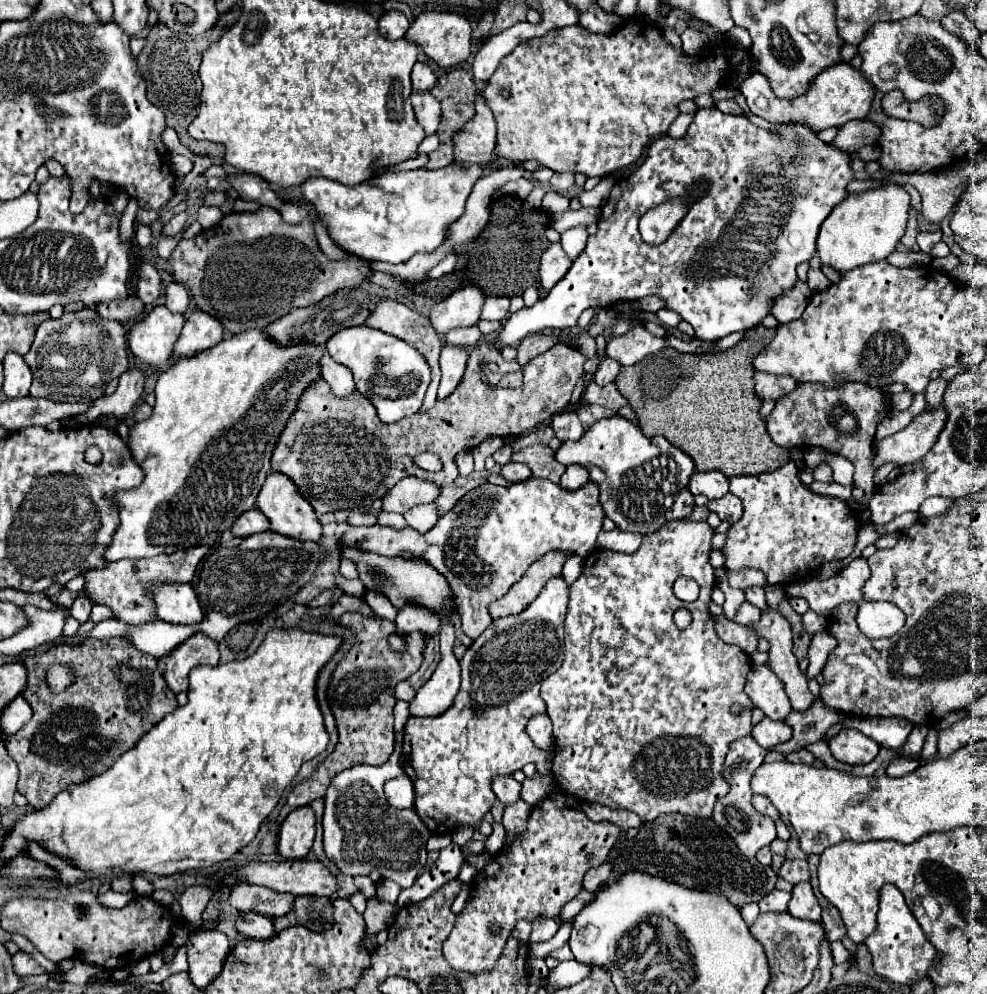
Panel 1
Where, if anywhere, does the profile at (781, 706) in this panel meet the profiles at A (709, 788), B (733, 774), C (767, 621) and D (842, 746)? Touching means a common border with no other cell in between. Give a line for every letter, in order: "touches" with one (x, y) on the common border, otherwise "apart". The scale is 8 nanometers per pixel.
A: touches (744, 686)
B: apart
C: touches (782, 683)
D: apart

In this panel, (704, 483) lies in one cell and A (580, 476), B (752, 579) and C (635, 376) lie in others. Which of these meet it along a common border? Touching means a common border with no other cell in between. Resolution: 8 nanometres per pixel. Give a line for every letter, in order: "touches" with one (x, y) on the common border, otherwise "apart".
A: apart
B: apart
C: touches (715, 470)

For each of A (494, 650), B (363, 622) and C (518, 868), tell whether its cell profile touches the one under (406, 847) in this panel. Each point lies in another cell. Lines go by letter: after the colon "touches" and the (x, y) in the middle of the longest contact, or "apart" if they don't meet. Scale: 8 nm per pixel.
A: touches (422, 820)
B: touches (360, 764)
C: apart

